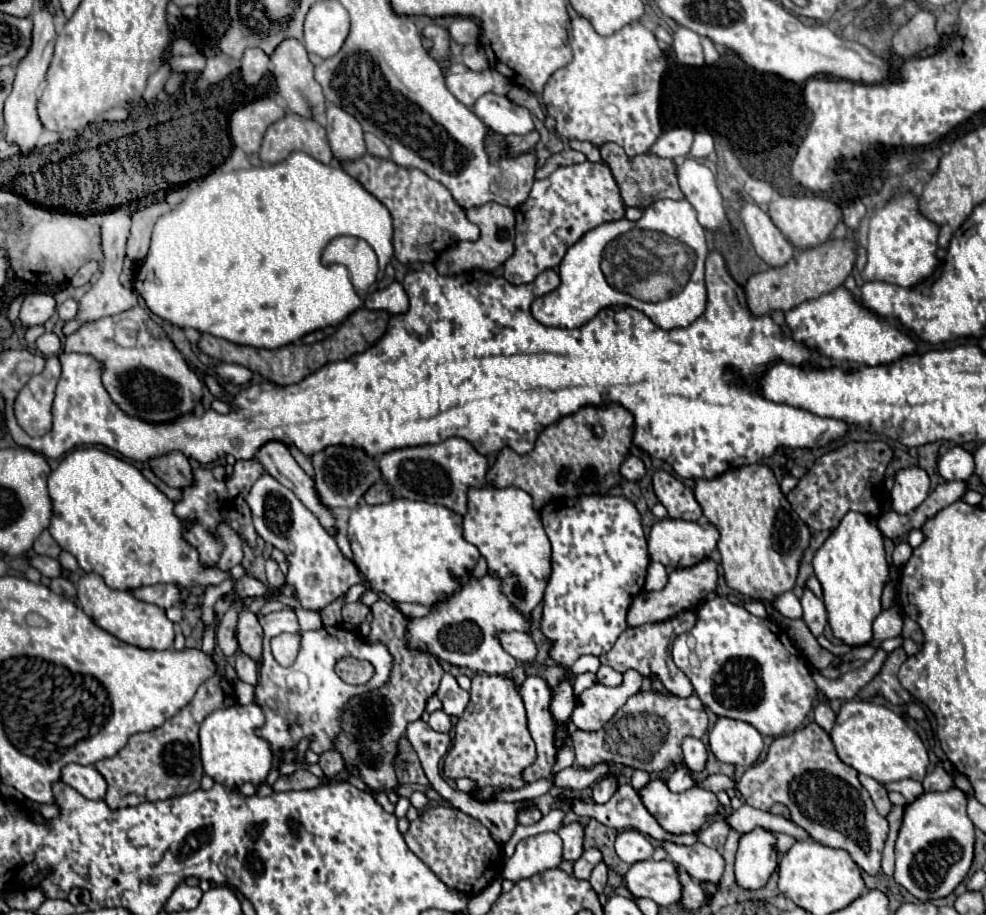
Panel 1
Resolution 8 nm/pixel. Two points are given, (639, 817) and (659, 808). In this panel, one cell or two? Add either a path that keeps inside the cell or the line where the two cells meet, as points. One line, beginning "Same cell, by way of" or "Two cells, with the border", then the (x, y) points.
Two cells, with the border (639, 792), (640, 799), (644, 803), (645, 808), (658, 821), (661, 828), (675, 834), (696, 834)

